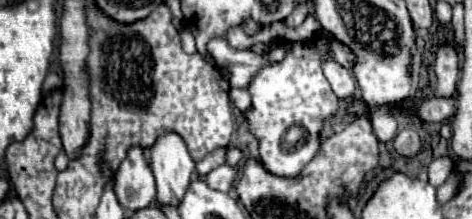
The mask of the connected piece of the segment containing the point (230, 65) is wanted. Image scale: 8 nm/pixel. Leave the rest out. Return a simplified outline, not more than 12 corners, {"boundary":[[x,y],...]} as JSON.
{"boundary":[[214,37],[208,53],[226,71],[230,87],[248,87],[264,63],[280,61],[290,45],[264,55],[232,49]]}

